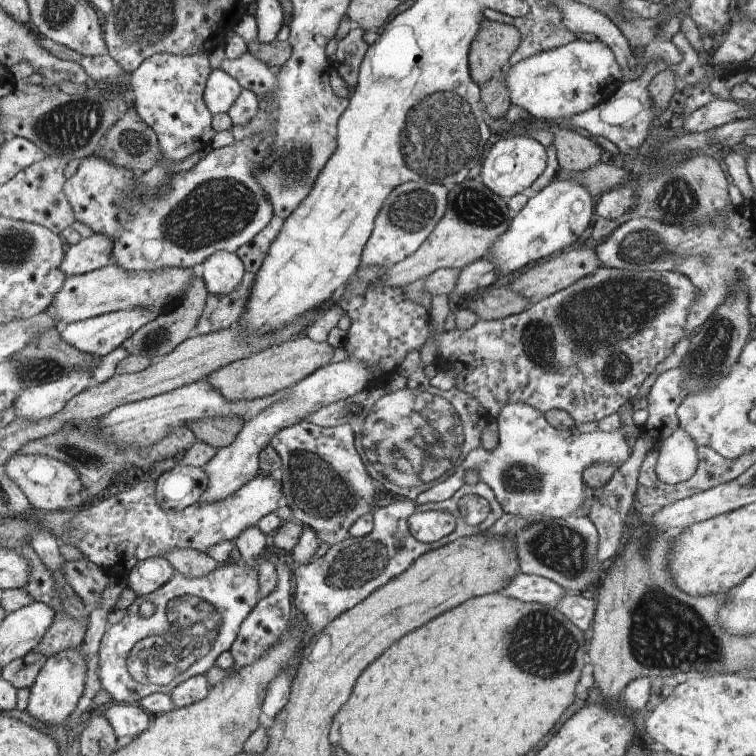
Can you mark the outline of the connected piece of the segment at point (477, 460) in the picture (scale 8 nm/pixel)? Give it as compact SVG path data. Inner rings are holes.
M512 402L502 408L497 425L500 427L500 444L496 449L487 451L479 447L467 454L465 461L450 478L439 479L430 490L419 494L414 499L416 504L441 502L450 498L465 484L466 471L474 469L480 481L492 489L503 512L562 519L585 505L584 470L600 463L615 469L623 465L633 452L622 429L592 433L581 433L576 427L559 429L549 423L547 414L524 402Z

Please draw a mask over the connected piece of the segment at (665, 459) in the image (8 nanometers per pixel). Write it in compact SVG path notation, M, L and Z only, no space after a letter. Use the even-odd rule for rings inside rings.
M681 427L674 430L658 448L661 450L661 458L658 461L657 472L658 478L661 478L662 482L669 485L686 482L697 472L699 463L697 443L694 442L693 438L690 438L690 434L686 430Z

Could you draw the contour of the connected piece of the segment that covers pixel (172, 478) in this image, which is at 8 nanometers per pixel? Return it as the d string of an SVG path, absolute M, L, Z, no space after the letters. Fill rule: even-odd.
M177 463L172 470L157 479L156 497L166 510L184 510L198 503L208 486L208 476L203 468Z

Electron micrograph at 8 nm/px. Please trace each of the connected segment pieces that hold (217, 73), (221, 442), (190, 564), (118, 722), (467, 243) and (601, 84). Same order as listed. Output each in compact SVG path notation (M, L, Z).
M214 69L205 86L205 105L214 114L227 113L243 92L244 88L233 75L226 74L222 69Z
M238 416L230 418L202 418L196 422L188 422L196 438L214 448L230 446L244 426L244 420Z
M178 548L169 550L162 554L166 558L176 573L184 574L188 578L200 578L210 574L219 567L214 558L209 554L196 549Z
M137 703L114 704L107 710L101 711L104 712L106 718L113 725L118 739L125 736L138 736L148 728L150 723L148 714Z
M479 178L464 179L460 184L449 187L449 204L440 224L416 253L390 267L386 272L386 282L381 283L381 286L405 287L415 280L429 277L442 267L461 270L472 265L474 261L484 259L498 238L513 224L516 215L508 207L507 201L501 195L494 194Z
M574 39L567 45L539 52L513 64L506 72L510 102L526 110L534 119L560 121L592 110L624 84L625 70L611 47L601 40Z

